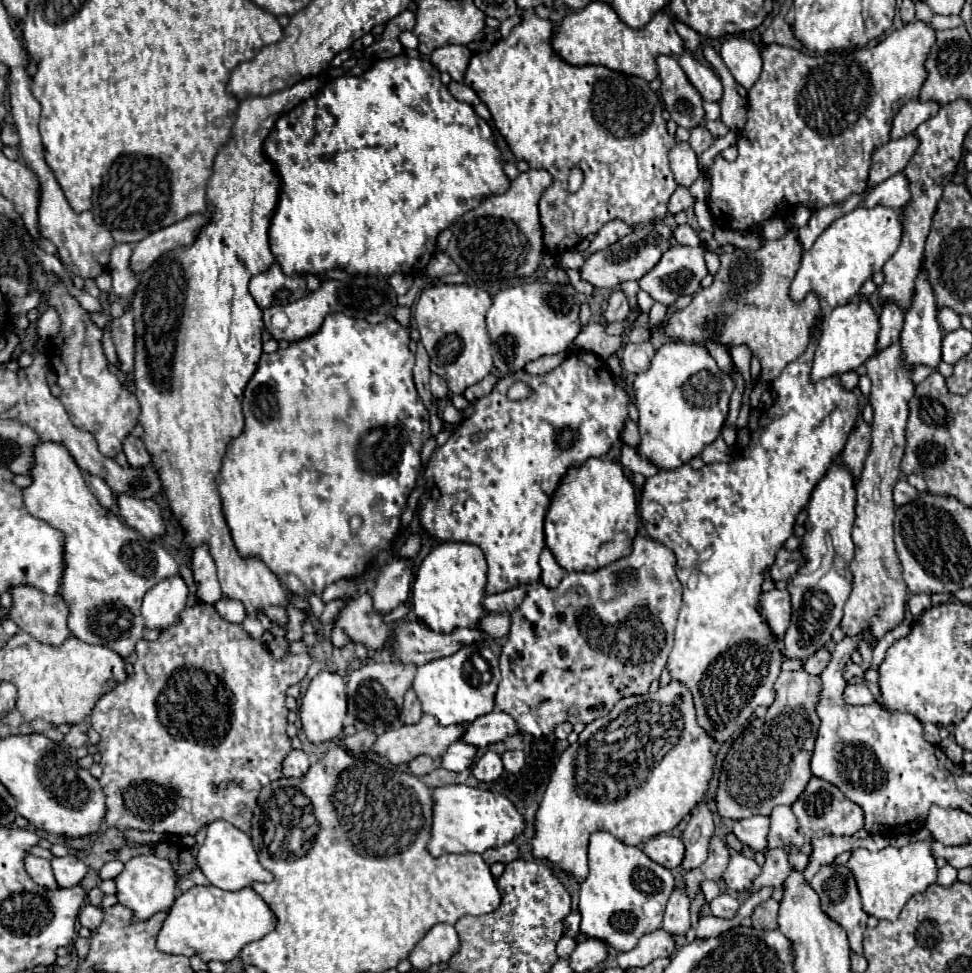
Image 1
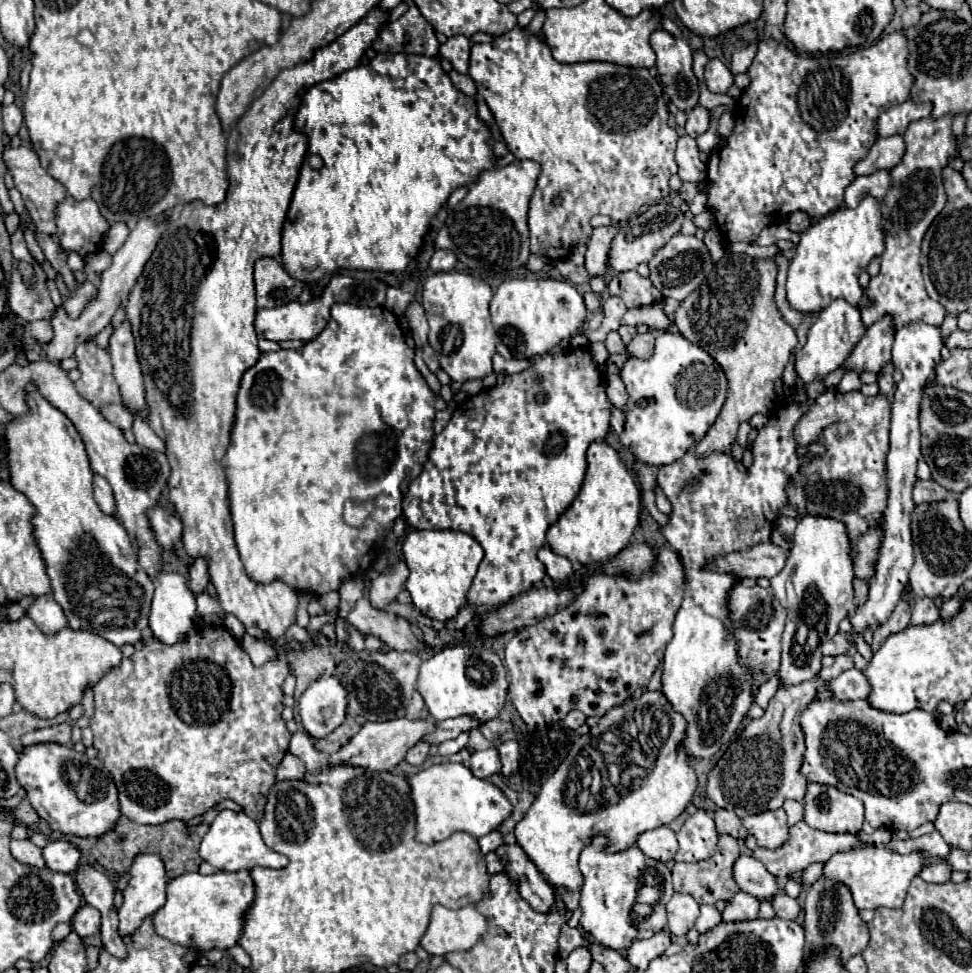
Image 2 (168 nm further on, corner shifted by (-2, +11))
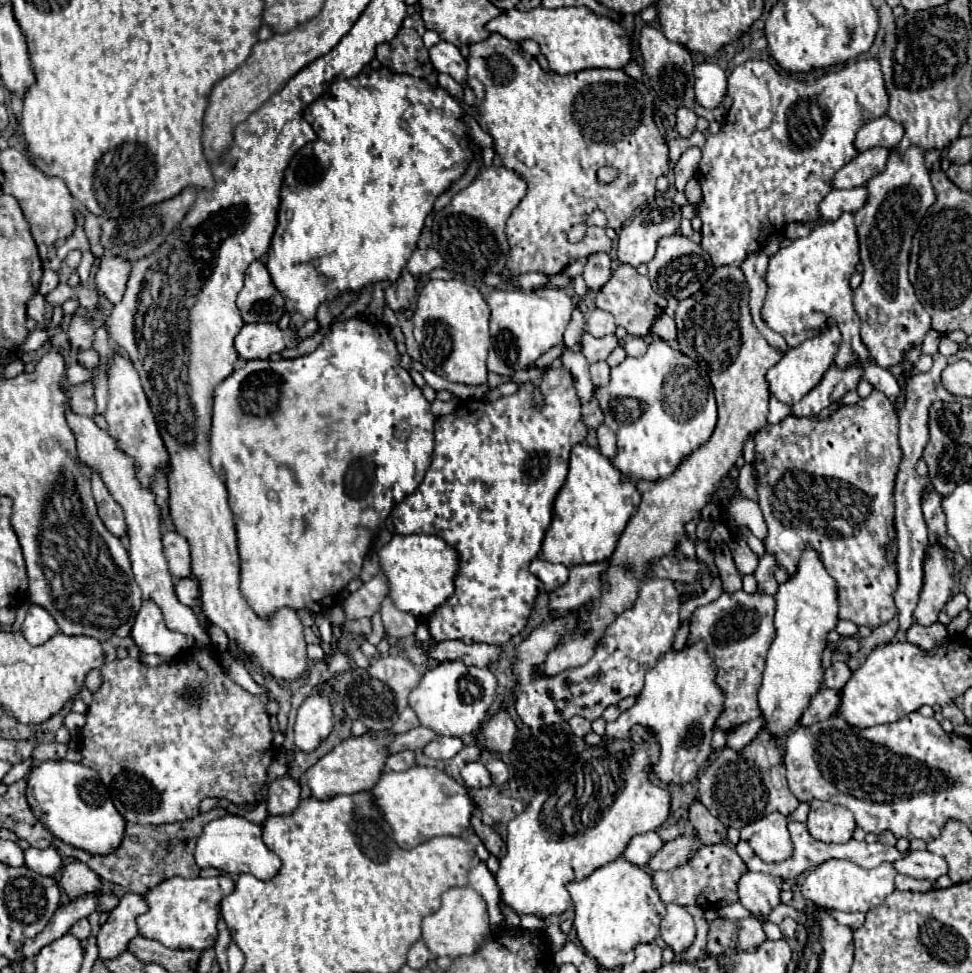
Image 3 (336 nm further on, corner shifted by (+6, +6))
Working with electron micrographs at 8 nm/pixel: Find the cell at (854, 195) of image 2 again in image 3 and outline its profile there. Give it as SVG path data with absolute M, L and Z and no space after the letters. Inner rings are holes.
M864 186L850 188L850 190L830 190L824 202L820 202L820 218L822 220L836 220L844 212L856 212L864 206L868 192Z

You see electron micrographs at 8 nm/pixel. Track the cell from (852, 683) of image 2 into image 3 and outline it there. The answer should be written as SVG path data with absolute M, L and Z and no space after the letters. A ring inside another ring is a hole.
M820 688L820 692L812 698L808 710L800 718L800 726L810 726L816 722L822 722L824 718L830 718L836 714L840 704L840 692L830 688Z

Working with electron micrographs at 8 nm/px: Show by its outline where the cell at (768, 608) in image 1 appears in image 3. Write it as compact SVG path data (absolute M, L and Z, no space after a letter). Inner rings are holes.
M744 590L722 594L718 600L700 606L690 618L690 634L686 644L704 642L712 662L716 666L716 684L722 688L726 700L720 718L716 718L716 728L732 730L744 722L750 722L760 716L758 708L758 688L762 682L762 672L766 664L768 646L774 638L774 612L776 602L772 596L754 592L746 594Z

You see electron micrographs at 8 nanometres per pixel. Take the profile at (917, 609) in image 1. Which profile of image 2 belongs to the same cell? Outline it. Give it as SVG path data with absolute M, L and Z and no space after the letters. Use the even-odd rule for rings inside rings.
M922 597L916 603L912 603L912 625L920 625L920 623L934 623L936 619L940 619L938 609L934 605L932 599Z

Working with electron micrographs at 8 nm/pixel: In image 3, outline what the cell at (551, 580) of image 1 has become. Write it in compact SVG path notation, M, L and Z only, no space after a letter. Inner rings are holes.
M536 558L532 564L530 564L530 572L544 582L546 590L556 590L558 586L562 586L566 580L568 580L568 568L564 564L552 564L544 558Z

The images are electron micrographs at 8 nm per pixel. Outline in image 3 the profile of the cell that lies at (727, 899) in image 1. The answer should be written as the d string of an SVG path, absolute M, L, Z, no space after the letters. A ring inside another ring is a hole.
M744 918L736 922L740 928L740 948L742 950L756 950L756 946L760 946L760 942L766 940L766 934L762 930L762 924L756 918Z

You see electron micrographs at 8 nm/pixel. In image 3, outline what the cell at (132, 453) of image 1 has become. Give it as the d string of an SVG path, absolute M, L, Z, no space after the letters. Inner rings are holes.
M92 382L70 384L66 390L68 390L68 396L70 396L70 406L72 406L72 410L76 414L86 414L86 416L94 416L96 414Z

